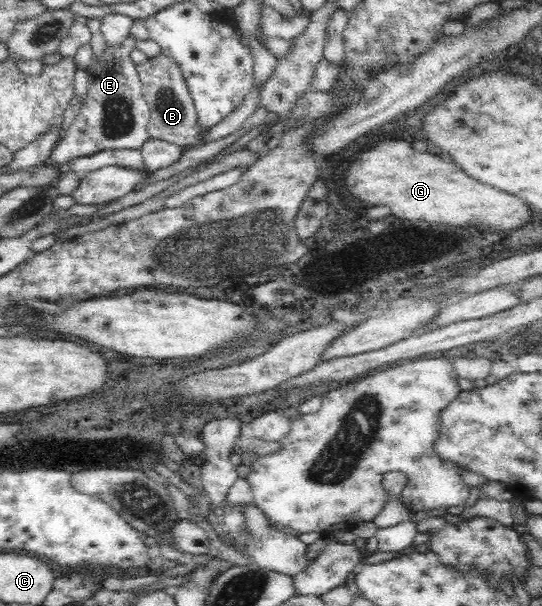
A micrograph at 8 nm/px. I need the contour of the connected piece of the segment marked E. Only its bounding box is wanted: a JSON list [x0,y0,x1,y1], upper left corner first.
[45,34,150,164]

